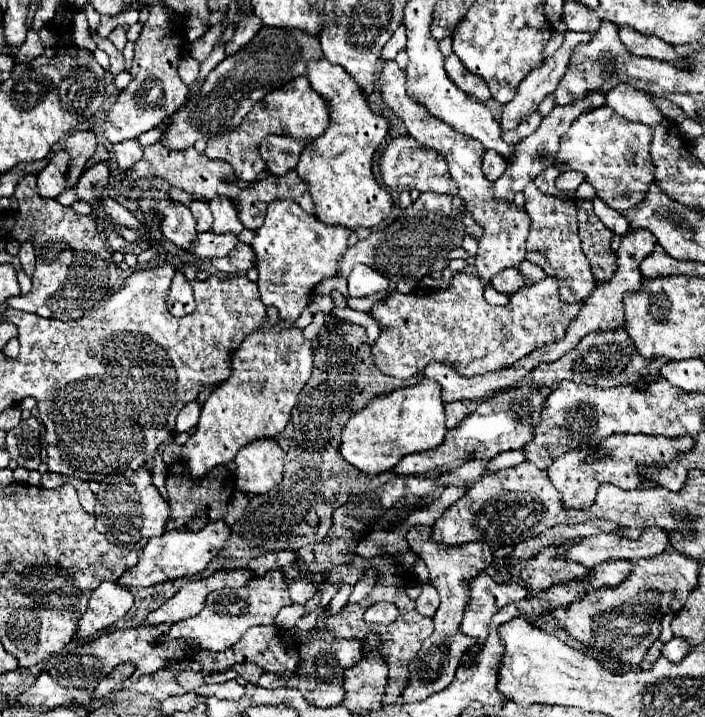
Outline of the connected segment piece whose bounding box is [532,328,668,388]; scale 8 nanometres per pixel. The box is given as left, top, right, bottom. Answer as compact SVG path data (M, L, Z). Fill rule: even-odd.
M624 328L618 330L608 330L608 332L594 332L582 338L570 354L564 354L562 360L554 364L542 364L534 368L534 382L536 384L554 384L560 380L572 380L576 384L592 384L600 388L612 388L612 386L622 386L622 384L632 384L632 382L652 382L658 380L658 368L664 366L668 360L666 358L654 358L646 360L638 354L636 346L632 344L630 336L626 334Z

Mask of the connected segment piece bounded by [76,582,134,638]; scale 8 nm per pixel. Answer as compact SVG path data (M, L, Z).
M102 582L90 596L88 610L78 622L76 636L88 638L100 630L106 630L116 620L120 620L132 604L134 596L126 588L118 586L116 582Z

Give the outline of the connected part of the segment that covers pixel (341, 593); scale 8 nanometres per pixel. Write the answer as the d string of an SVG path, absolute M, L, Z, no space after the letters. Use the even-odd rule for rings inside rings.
M344 584L344 586L338 590L338 594L336 594L336 596L332 598L332 602L330 602L330 614L338 614L338 612L348 604L350 592L352 592L352 586L348 586L348 584Z

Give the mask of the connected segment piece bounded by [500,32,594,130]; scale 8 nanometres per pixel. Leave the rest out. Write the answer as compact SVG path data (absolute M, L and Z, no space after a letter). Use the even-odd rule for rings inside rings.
M566 32L564 42L562 42L562 46L554 52L554 56L548 58L540 68L532 70L532 72L530 72L530 74L520 82L514 100L508 102L508 104L504 104L504 108L502 108L502 120L500 120L502 130L514 130L514 128L516 128L516 126L526 118L526 116L530 116L532 112L536 112L538 104L540 104L548 94L554 94L554 90L558 88L562 76L564 76L566 70L568 70L572 50L574 50L578 44L582 44L582 42L590 42L592 38L594 38L594 34L576 34L576 32Z

